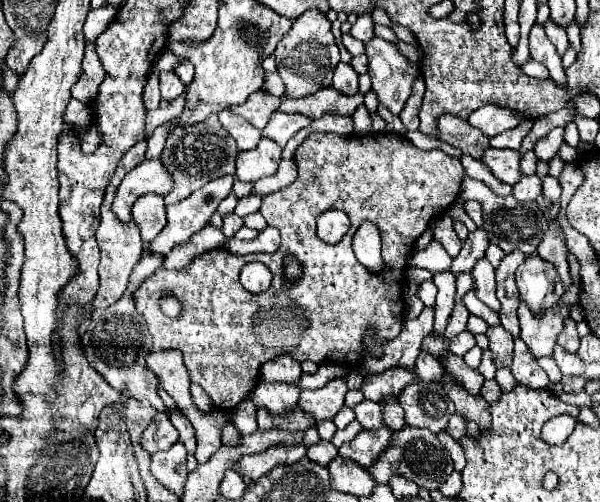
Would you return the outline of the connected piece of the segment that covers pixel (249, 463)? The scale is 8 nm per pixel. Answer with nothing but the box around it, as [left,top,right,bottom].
[232,445,306,481]

